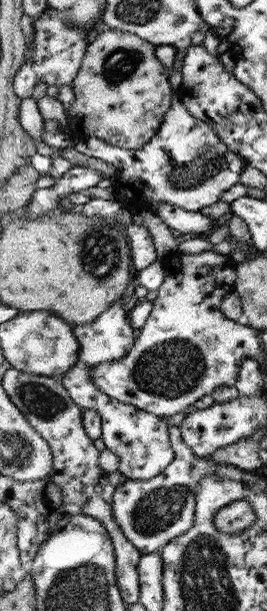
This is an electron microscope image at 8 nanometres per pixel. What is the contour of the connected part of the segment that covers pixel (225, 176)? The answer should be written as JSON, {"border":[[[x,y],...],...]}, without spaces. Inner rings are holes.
{"border":[[[184,98],[177,99],[166,113],[165,121],[157,135],[142,148],[120,148],[97,136],[91,136],[88,141],[79,143],[77,147],[79,151],[111,163],[118,169],[113,187],[120,193],[120,199],[117,195],[115,200],[120,201],[121,205],[125,202],[127,204],[125,209],[131,213],[139,210],[154,211],[159,204],[176,205],[199,212],[200,209],[207,208],[221,200],[223,193],[237,185],[240,182],[239,175],[249,165],[242,154],[237,154],[230,149],[213,126],[191,115],[187,106],[188,103]]]}

